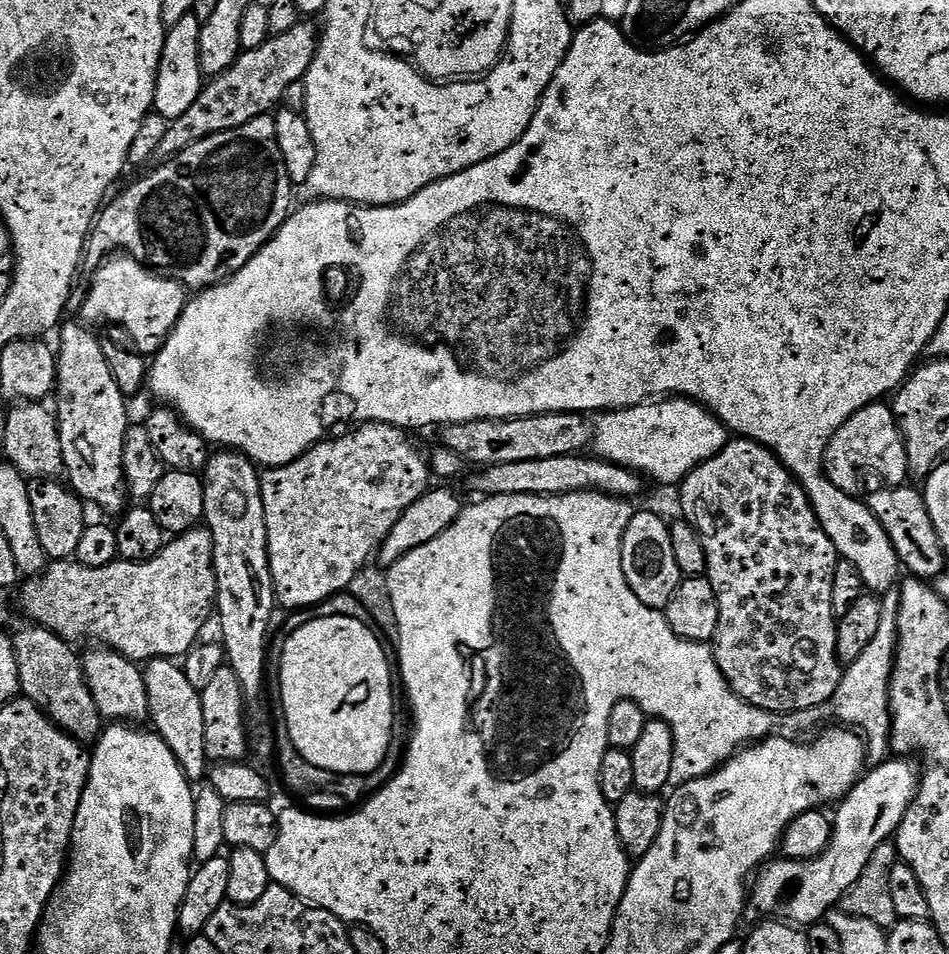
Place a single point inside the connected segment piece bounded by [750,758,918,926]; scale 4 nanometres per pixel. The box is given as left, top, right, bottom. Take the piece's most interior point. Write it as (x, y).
(803, 892)

